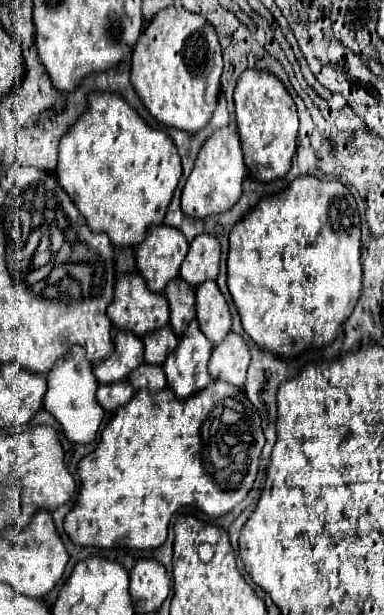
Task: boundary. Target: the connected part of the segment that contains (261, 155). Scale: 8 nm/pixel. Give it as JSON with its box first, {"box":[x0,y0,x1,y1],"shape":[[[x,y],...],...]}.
{"box":[234,71,298,181],"shape":[[[244,71],[234,91],[236,123],[244,149],[244,163],[250,177],[256,181],[280,179],[290,171],[292,155],[296,153],[298,137],[298,115],[296,103],[270,71]]]}

